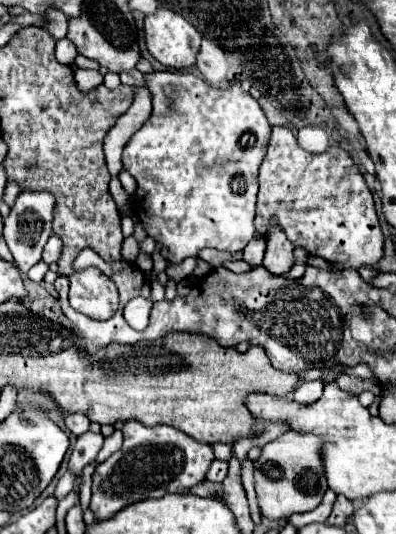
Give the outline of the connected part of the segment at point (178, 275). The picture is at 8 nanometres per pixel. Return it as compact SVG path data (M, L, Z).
M189 257L187 261L181 261L179 265L169 265L167 275L171 275L175 281L181 281L191 275L191 271L197 267L197 263L199 263L199 257Z

